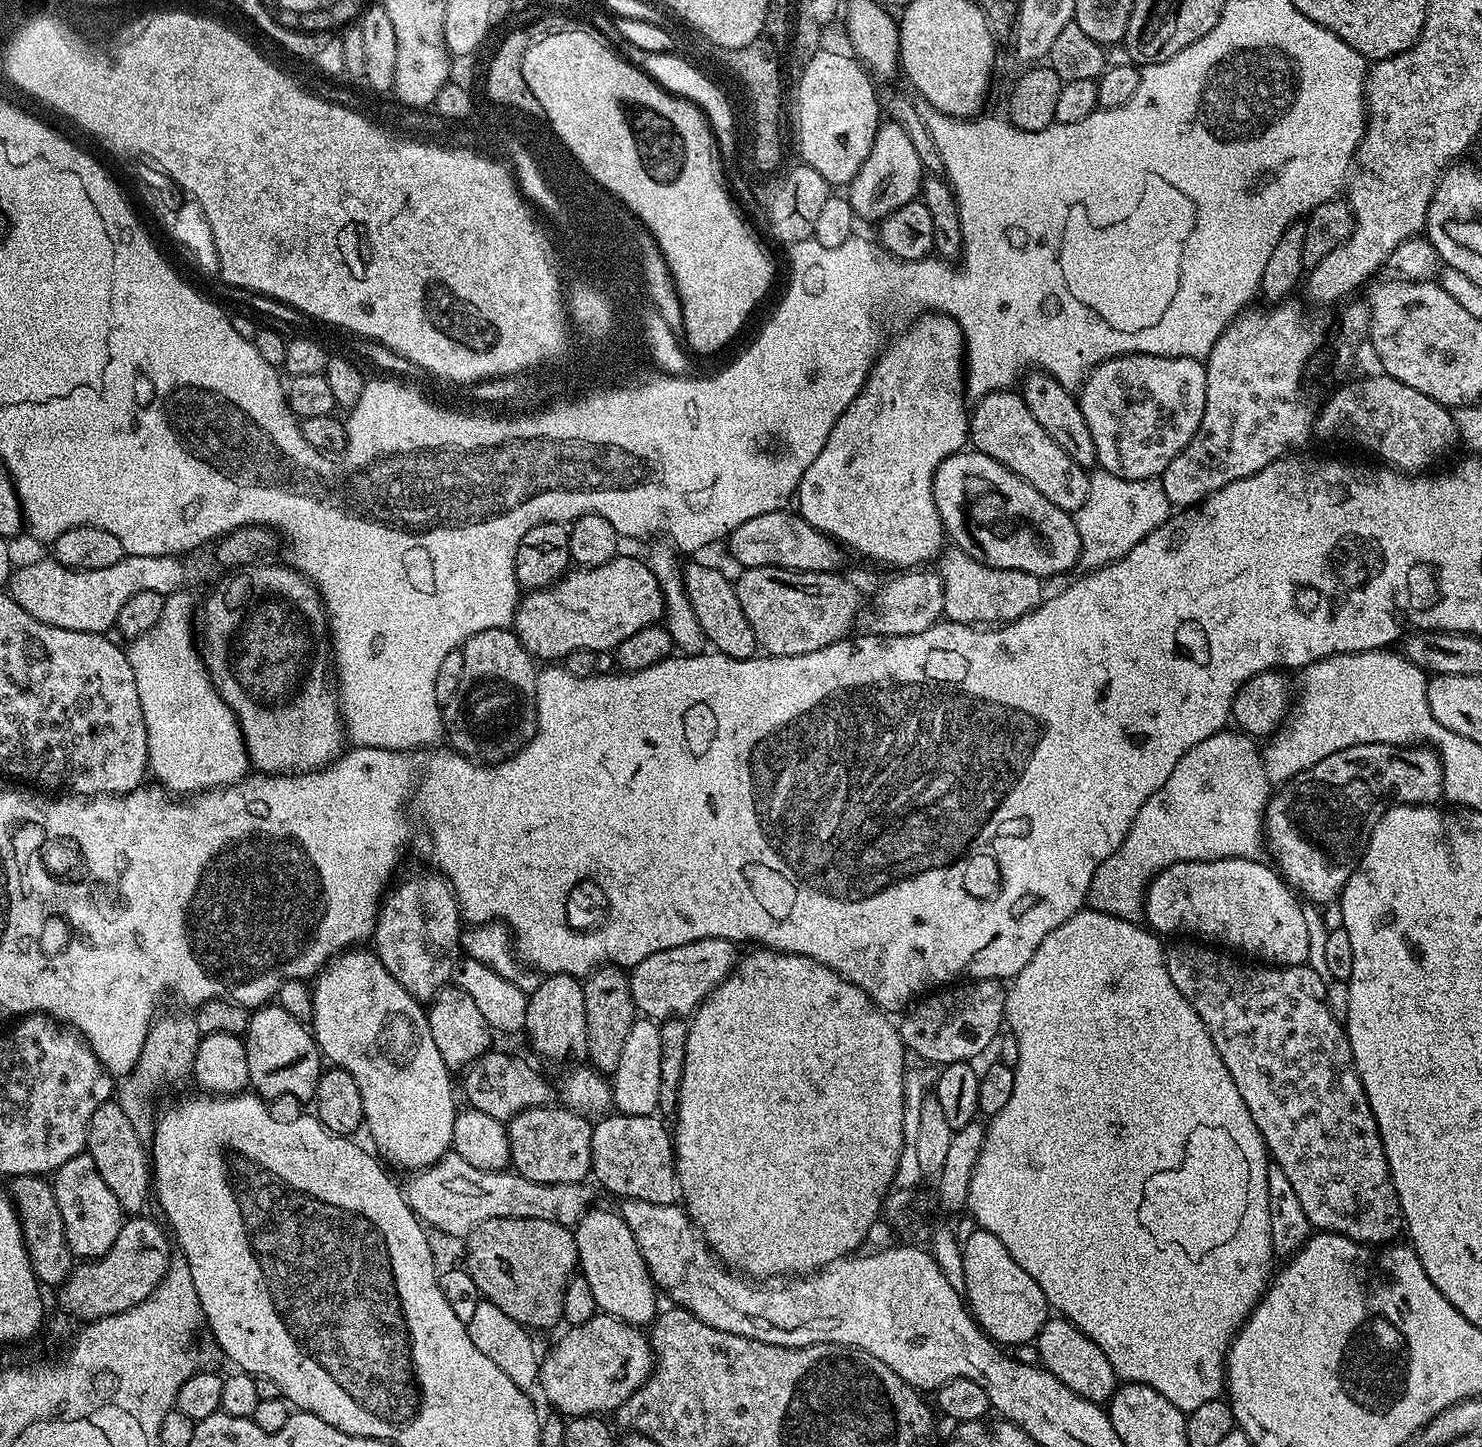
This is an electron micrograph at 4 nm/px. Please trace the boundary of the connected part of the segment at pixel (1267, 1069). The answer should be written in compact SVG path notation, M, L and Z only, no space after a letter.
M1204 942L1192 943L1196 944L1176 944L1173 948L1167 949L1164 961L1170 970L1170 982L1178 986L1182 998L1186 998L1186 1002L1194 1006L1198 1018L1202 1018L1226 1070L1230 1070L1230 1078L1234 1078L1234 1086L1238 1086L1238 1094L1242 1094L1242 1102L1246 1102L1246 1110L1250 1110L1250 1118L1254 1118L1254 1126L1258 1126L1262 1134L1264 1147L1268 1149L1269 1157L1286 1173L1286 1179L1290 1181L1292 1189L1297 1192L1302 1210L1306 1213L1306 1218L1310 1218L1313 1229L1348 1236L1359 1244L1387 1246L1393 1243L1399 1237L1396 1235L1399 1232L1401 1235L1404 1228L1404 1218L1400 1215L1400 1199L1394 1190L1394 1182L1390 1174L1390 1166L1386 1162L1386 1150L1382 1146L1378 1122L1374 1118L1374 1110L1370 1110L1370 1102L1366 1098L1362 1078L1356 1069L1345 1025L1336 1020L1334 1014L1330 1014L1330 1006L1326 1002L1328 984L1325 977L1319 971L1316 973L1307 963L1288 967L1260 966L1264 968L1255 968L1252 964L1243 964L1242 961L1227 956L1229 953L1219 947L1209 946Z

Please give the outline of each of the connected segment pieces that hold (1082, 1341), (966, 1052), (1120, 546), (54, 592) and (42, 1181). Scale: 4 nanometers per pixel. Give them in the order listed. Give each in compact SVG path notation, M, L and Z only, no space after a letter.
M1049 1318L1036 1335L1034 1348L1040 1351L1039 1363L1050 1374L1054 1374L1054 1378L1070 1386L1074 1394L1101 1406L1107 1405L1115 1394L1118 1377L1114 1366L1110 1366L1100 1347L1090 1338L1086 1338L1086 1334L1082 1334L1082 1330L1078 1330L1078 1326L1074 1326L1069 1320Z
M998 980L956 982L925 995L903 1017L905 1020L899 1021L905 1049L909 1053L917 1052L922 1059L929 1060L935 1066L963 1060L975 1061L975 1056L982 1055L988 1047L992 1048L997 1043L1005 1027L1005 995L1005 985Z
M1103 470L1089 475L1086 502L1074 514L1080 539L1080 563L1084 570L1101 568L1122 558L1146 534L1168 523L1173 506L1166 498L1166 490L1159 479L1127 480Z
M125 554L121 560L114 562L114 566L106 566L102 570L78 570L77 568L67 568L62 566L54 558L47 558L48 560L36 560L33 564L24 564L13 571L7 585L7 591L14 598L14 602L18 602L18 606L22 606L22 610L26 610L26 614L30 614L34 618L38 618L38 622L46 622L50 626L58 626L62 630L78 630L79 632L98 632L101 634L107 633L118 618L118 610L122 610L122 606L126 606L126 602L130 602L130 598L134 598L134 594L142 594L142 590L154 590L154 594L162 594L165 598L172 595L174 592L181 591L191 580L196 580L204 572L204 564L200 560L192 560L196 558L189 558L187 555L183 556L130 556Z
M14 1176L10 1184L10 1199L20 1218L22 1238L36 1279L41 1285L48 1287L49 1284L52 1290L59 1289L74 1267L74 1257L68 1251L62 1214L58 1214L58 1202L52 1193L52 1185L44 1176Z

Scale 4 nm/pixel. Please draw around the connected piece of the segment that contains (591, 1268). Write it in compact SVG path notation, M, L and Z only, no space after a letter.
M589 1209L587 1215L574 1226L574 1235L578 1268L586 1282L590 1282L597 1309L603 1315L617 1316L630 1324L651 1325L658 1315L658 1289L652 1280L652 1271L638 1250L638 1242L634 1242L634 1234L630 1234L630 1226L626 1226L619 1213L614 1210Z

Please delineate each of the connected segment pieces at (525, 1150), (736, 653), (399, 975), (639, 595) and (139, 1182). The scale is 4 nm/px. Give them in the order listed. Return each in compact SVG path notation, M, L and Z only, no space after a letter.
M567 1106L556 1107L530 1108L526 1112L519 1112L513 1120L507 1121L511 1167L522 1178L530 1178L530 1182L583 1184L589 1179L592 1171L593 1121L587 1115L574 1112Z
M700 562L685 563L682 570L684 589L691 609L702 626L705 639L711 647L726 657L749 660L757 653L754 630L739 605L735 583L720 570Z
M427 871L402 881L400 885L397 883L387 893L380 906L374 933L374 951L382 966L386 966L388 973L421 1002L430 1002L445 988L453 979L462 956L462 917L456 892L439 872Z
M617 554L613 560L593 568L577 567L569 570L557 579L550 588L528 590L519 597L516 606L514 631L522 647L540 662L560 662L571 651L590 650L597 654L611 653L619 644L626 642L630 634L638 634L651 624L659 624L665 614L664 592L658 586L658 580L648 569L643 559Z
M109 1102L94 1110L94 1118L90 1118L88 1127L88 1156L94 1158L94 1166L98 1166L98 1174L102 1174L106 1186L114 1193L114 1198L122 1206L125 1214L140 1214L150 1200L150 1156L146 1144L134 1130L130 1118L126 1118L122 1106Z

